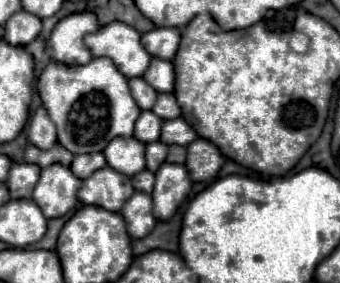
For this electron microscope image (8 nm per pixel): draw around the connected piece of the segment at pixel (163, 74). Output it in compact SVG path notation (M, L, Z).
M154 57L150 69L146 69L142 77L144 81L150 81L150 85L154 85L154 89L158 91L166 91L166 93L174 91L174 67L170 61L162 61Z

